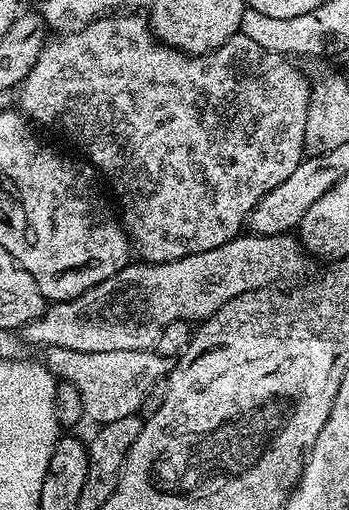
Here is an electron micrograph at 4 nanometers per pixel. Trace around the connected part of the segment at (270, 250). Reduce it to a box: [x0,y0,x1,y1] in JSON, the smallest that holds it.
[20,232,308,352]

